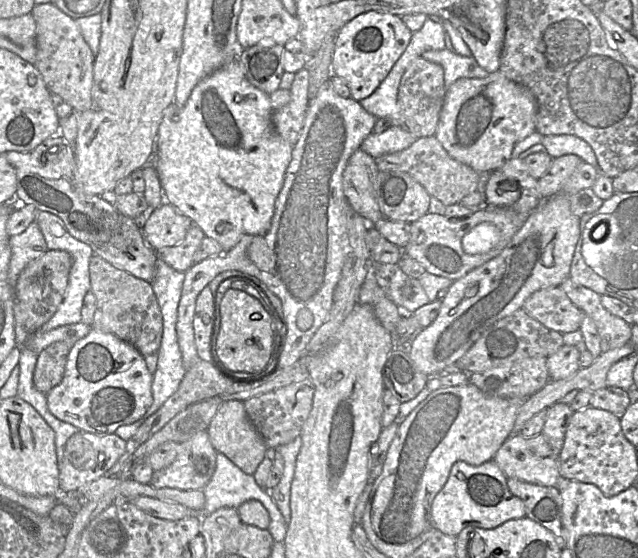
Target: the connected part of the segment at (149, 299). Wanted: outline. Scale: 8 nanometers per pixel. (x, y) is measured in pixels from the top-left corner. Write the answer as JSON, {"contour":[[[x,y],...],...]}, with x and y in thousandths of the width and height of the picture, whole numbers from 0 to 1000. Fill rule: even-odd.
{"contour":[[[146,455],[139,468],[139,495],[143,523],[150,534],[146,577],[141,586],[154,593],[179,599],[213,624],[224,638],[246,633],[255,599],[255,570],[237,505],[215,498],[177,477],[150,455]]]}

